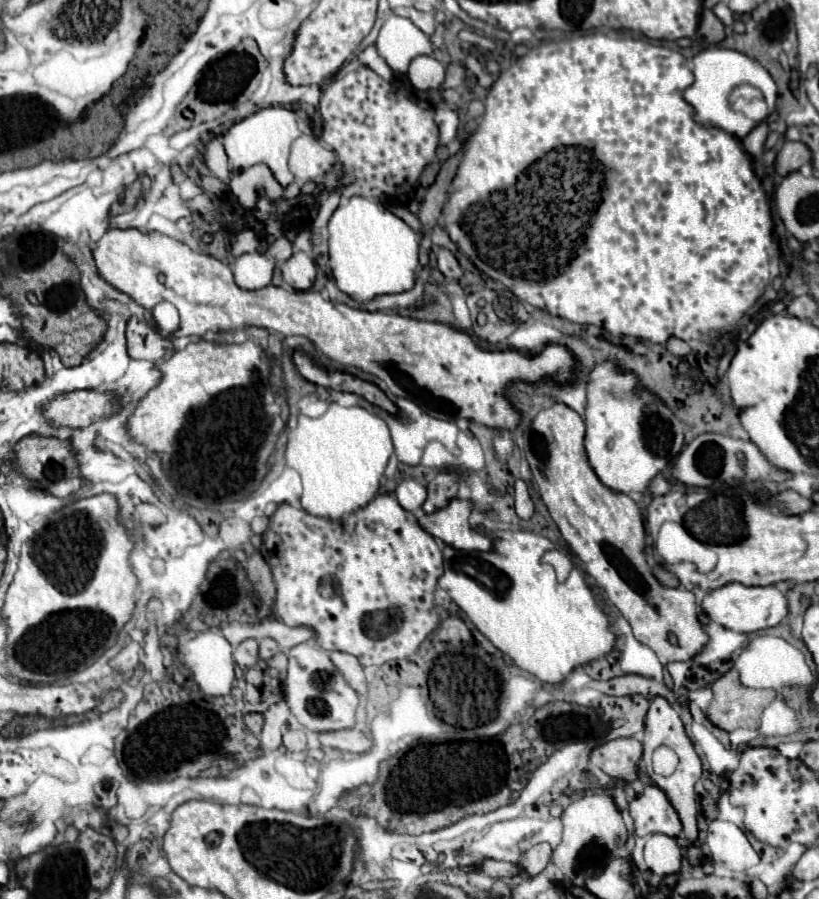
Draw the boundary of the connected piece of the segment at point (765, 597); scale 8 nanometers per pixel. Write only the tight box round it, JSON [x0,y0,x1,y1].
[703,582,789,634]

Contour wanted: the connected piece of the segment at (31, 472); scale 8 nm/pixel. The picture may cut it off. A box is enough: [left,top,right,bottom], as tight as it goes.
[15,436,83,498]

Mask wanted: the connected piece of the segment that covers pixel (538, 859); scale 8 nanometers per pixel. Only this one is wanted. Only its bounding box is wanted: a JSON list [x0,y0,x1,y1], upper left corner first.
[519,844,551,878]

